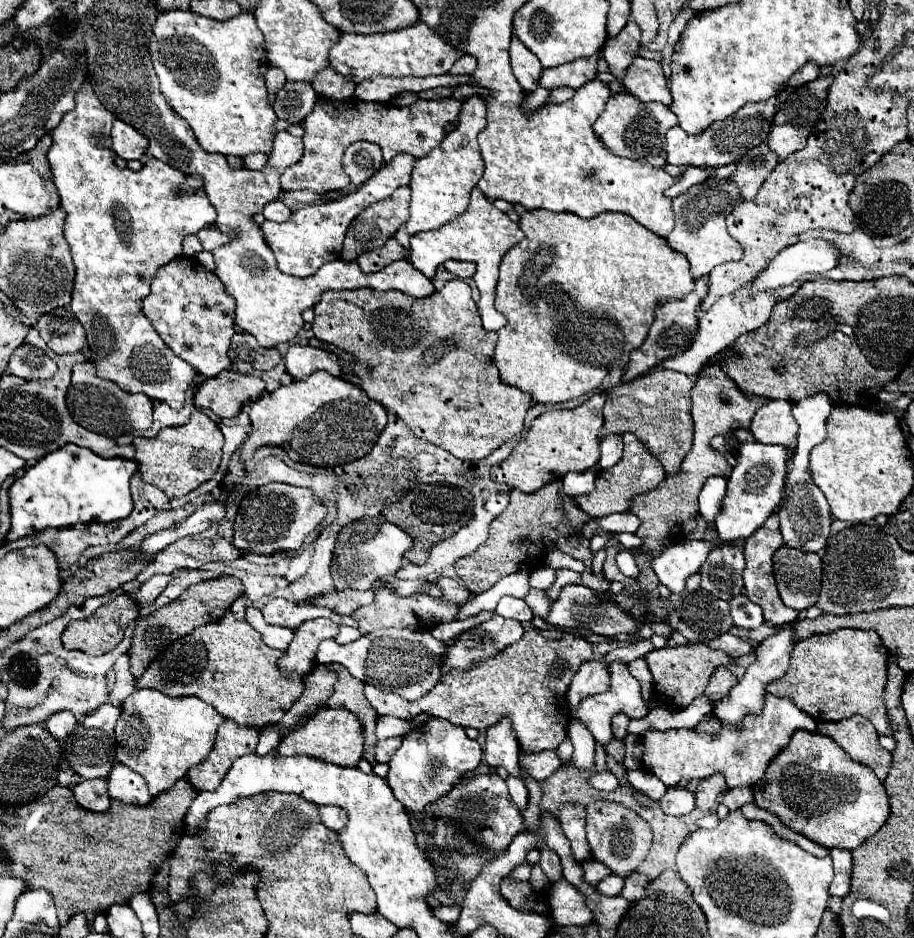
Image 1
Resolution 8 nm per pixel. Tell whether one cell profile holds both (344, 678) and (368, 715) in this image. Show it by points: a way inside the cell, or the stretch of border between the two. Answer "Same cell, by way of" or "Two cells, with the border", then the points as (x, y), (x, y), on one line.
Same cell, by way of (354, 698)

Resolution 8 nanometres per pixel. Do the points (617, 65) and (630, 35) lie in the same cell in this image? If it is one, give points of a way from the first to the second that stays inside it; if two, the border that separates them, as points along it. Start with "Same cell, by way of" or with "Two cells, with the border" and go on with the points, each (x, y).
Same cell, by way of (618, 49)

